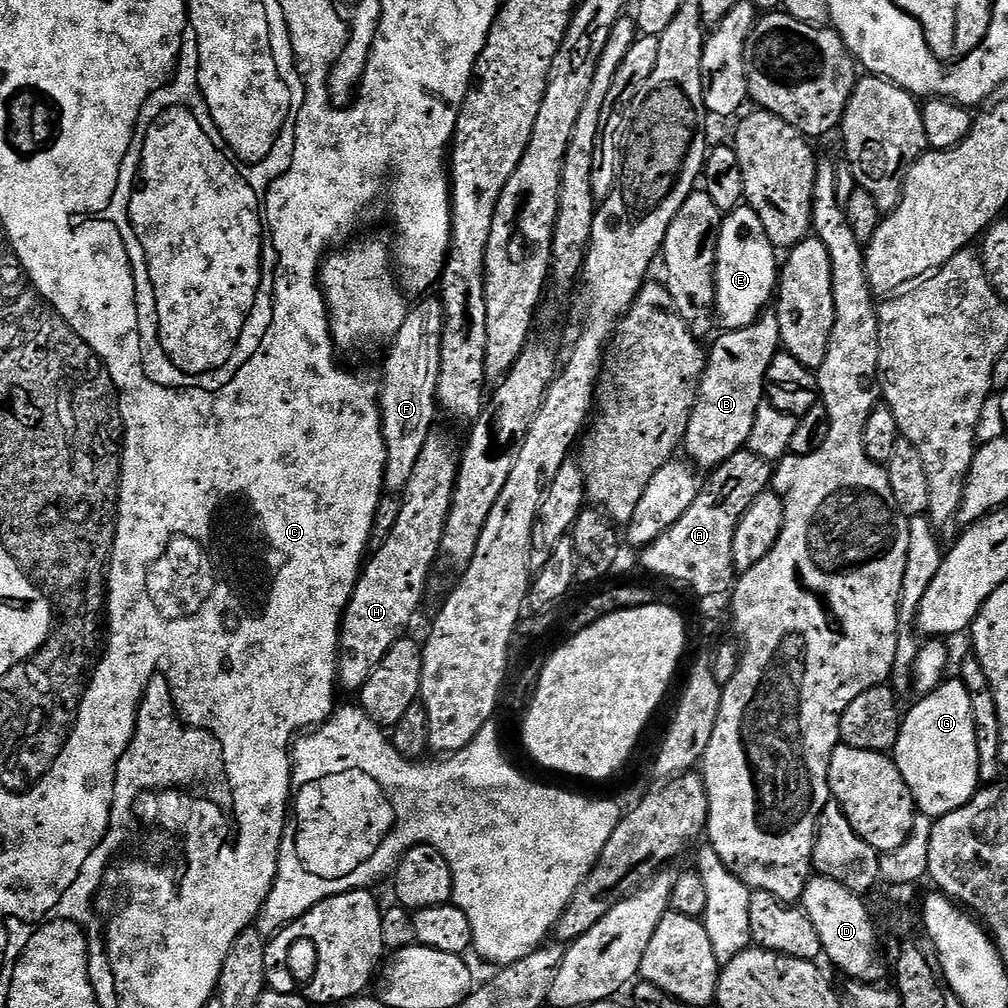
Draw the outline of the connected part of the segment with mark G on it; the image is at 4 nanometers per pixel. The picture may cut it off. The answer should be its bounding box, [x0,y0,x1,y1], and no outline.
[894,678,981,818]

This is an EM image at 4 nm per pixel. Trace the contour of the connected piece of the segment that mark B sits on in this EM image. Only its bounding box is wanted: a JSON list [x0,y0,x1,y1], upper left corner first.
[682,310,782,470]

